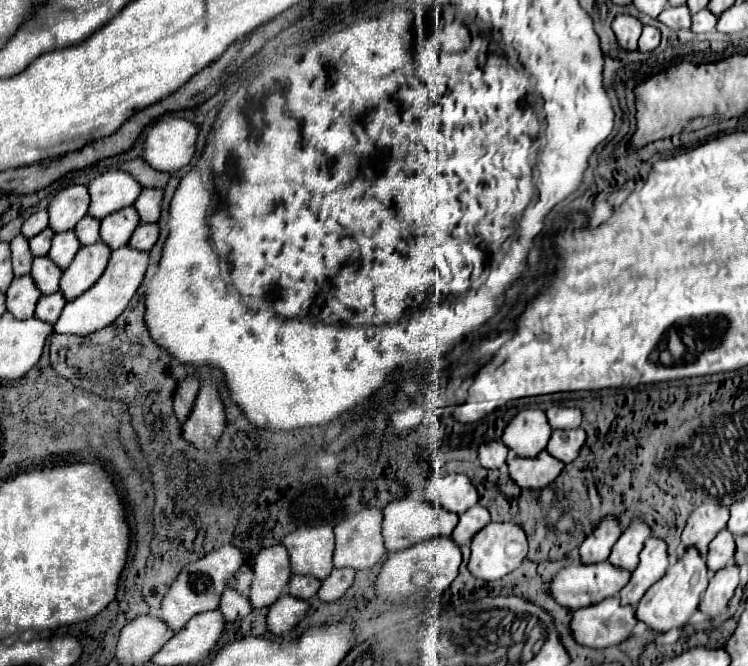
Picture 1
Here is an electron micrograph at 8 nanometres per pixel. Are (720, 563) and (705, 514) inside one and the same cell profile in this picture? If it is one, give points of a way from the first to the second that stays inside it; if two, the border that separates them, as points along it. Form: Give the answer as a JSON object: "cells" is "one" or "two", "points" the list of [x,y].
{"cells":"two","points":[[705,558],[708,554],[710,543],[718,536],[718,533],[721,533],[726,528]]}

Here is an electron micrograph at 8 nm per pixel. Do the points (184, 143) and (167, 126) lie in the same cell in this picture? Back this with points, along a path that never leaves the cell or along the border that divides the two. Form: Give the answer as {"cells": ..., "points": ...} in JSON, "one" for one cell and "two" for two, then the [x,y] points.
{"cells":"one","points":[[172,135]]}

